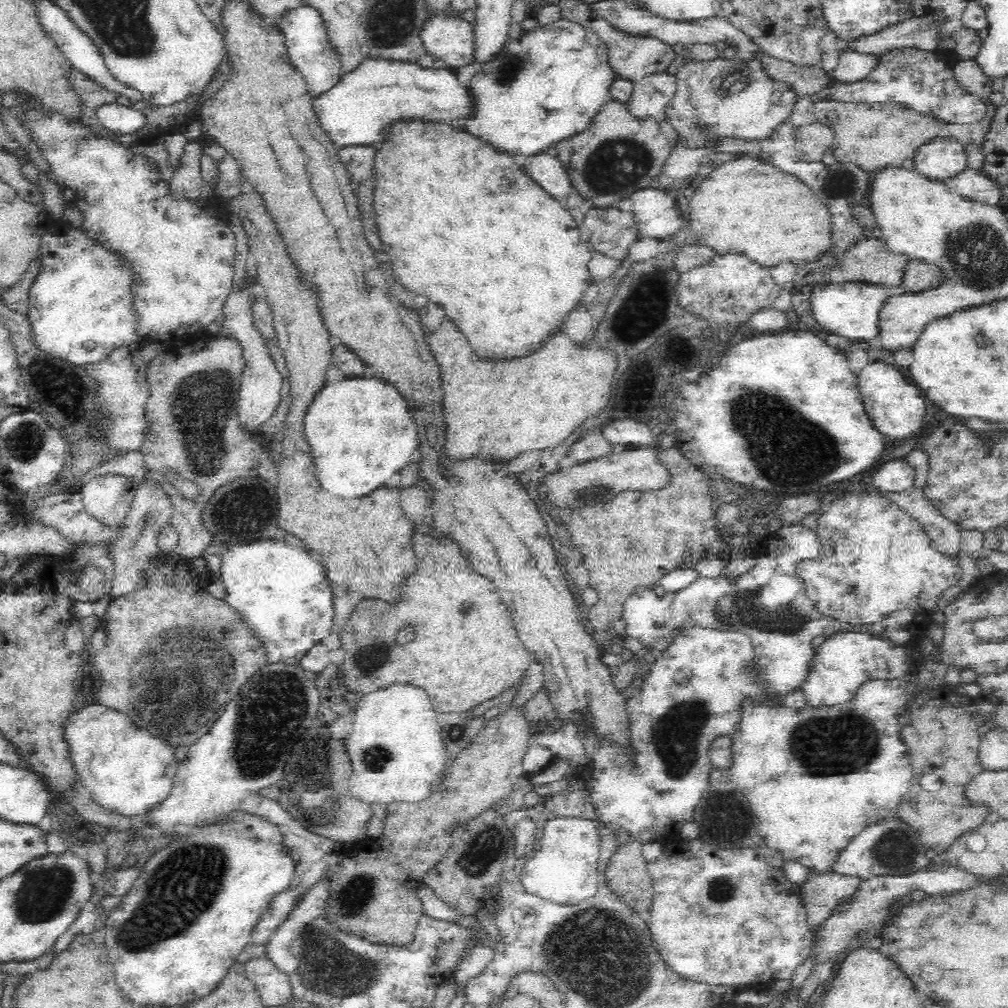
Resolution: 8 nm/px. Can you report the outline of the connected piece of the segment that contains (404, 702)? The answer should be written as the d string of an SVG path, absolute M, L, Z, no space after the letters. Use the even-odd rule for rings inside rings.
M396 684L360 696L360 702L353 708L354 724L346 738L346 753L352 764L351 794L370 805L426 798L434 787L432 782L438 782L438 776L451 761L444 750L438 714L428 694L414 686Z

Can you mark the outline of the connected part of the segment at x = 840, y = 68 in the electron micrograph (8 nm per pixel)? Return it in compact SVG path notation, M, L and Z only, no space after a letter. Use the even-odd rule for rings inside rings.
M842 52L833 73L837 85L864 80L878 66L878 55L860 52Z

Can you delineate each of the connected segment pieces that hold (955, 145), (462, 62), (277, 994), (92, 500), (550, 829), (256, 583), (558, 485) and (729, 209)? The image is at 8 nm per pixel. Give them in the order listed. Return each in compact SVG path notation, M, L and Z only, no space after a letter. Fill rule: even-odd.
M954 137L933 138L918 148L914 158L914 170L934 181L954 178L966 167L965 147Z
M446 13L432 16L420 38L437 64L455 69L475 63L474 26L462 16Z
M259 956L243 963L248 978L260 990L264 1006L289 1006L292 996L290 977L284 974L268 956Z
M102 474L93 477L89 482L83 484L79 491L82 493L84 507L90 515L96 515L100 521L110 526L122 528L125 521L125 514L129 504L135 495L133 484L129 484L127 478L120 474Z
M558 817L546 822L540 847L525 862L521 874L524 888L547 901L575 905L591 897L598 888L596 862L601 840L597 822L578 817Z
M254 540L242 542L224 552L221 560L221 579L226 587L225 600L242 613L251 633L259 636L266 650L268 663L284 662L299 665L298 662L312 646L330 634L332 627L333 606L330 586L326 584L324 570L318 562L312 560L304 550L286 544L284 540Z
M655 443L640 447L626 447L621 452L606 454L606 456L566 467L548 474L546 482L547 500L552 503L555 513L560 508L580 508L609 501L613 496L624 490L648 491L662 490L672 482L672 475L666 463L660 461Z
M755 156L736 158L718 166L689 196L691 220L696 218L700 222L704 244L720 254L736 250L754 262L760 262L760 266L778 266L780 262L814 262L818 254L832 244L831 216L828 216L823 201L796 176L786 174Z

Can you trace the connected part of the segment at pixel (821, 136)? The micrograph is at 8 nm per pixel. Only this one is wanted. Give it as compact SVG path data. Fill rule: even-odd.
M821 123L795 129L795 148L802 162L819 162L824 152L832 147L832 129Z

